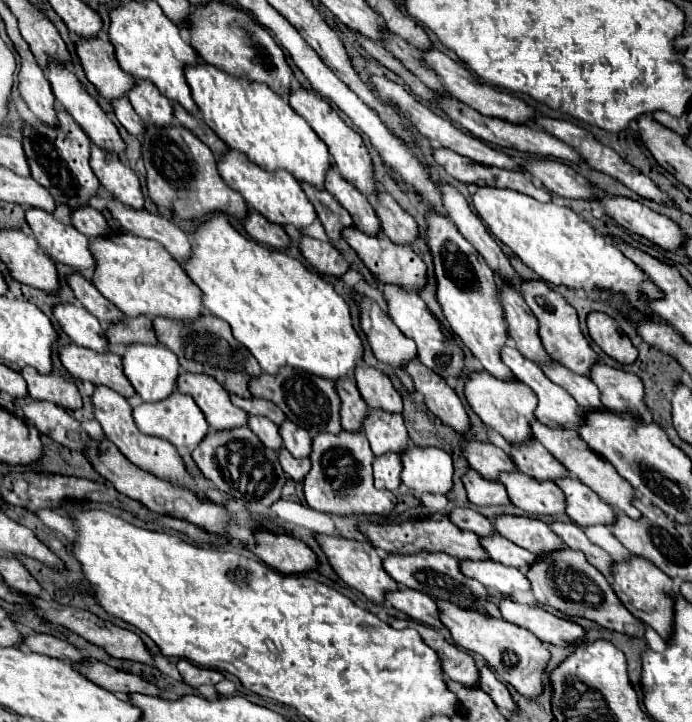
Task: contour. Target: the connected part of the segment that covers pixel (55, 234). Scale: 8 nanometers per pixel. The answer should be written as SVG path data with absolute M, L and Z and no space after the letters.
M31 207L25 211L25 219L37 239L37 243L57 261L73 269L93 269L95 261L87 249L89 239L83 237L73 225L65 225L51 213Z

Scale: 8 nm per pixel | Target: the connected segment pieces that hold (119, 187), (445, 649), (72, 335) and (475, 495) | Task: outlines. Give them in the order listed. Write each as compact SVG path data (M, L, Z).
M91 145L91 167L99 183L115 195L115 199L135 209L143 207L143 193L137 175L115 153L107 153L97 145Z
M389 617L389 625L393 629L413 627L419 633L419 637L425 641L425 645L429 645L439 655L441 669L449 679L459 681L459 683L469 685L469 687L477 685L479 669L477 669L473 657L469 653L465 653L463 649L457 649L457 645L445 641L445 637L439 631L435 631L433 627L421 625L413 619L399 619L399 617Z
M59 303L53 307L53 317L75 345L89 347L99 353L107 349L107 337L103 335L101 323L81 305Z
M469 469L463 477L463 485L467 489L469 501L479 507L489 507L489 505L511 505L507 497L507 489L499 481L489 481L481 477L477 471Z

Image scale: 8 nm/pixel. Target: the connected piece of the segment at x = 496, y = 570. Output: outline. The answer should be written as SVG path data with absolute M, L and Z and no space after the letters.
M461 559L459 569L463 575L477 579L489 591L495 591L495 593L499 591L503 595L511 595L513 591L529 591L531 587L527 585L527 577L523 571L491 559L479 559L479 561Z

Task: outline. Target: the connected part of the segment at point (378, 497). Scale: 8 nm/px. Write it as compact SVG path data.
M343 429L337 435L319 433L313 437L311 447L313 447L311 451L313 467L303 479L305 501L311 509L337 515L349 515L349 513L369 515L369 513L387 513L395 509L397 505L395 495L387 489L377 489L373 485L373 473L371 473L373 453L369 449L369 441L363 429L355 433Z

